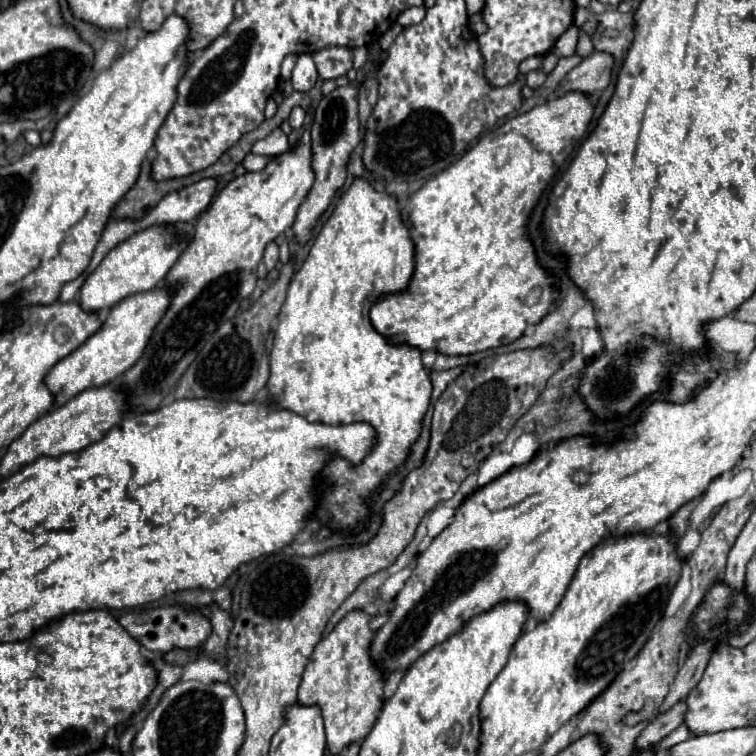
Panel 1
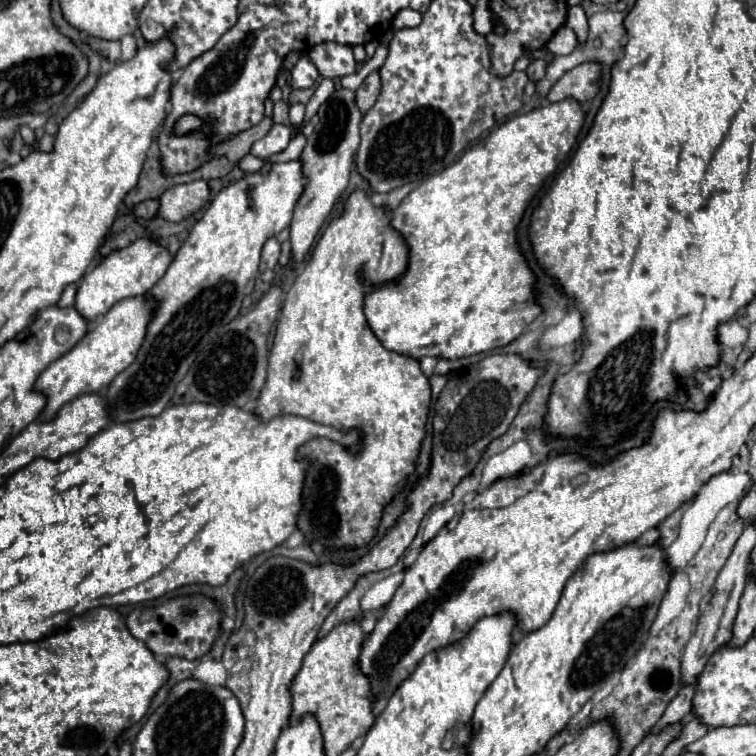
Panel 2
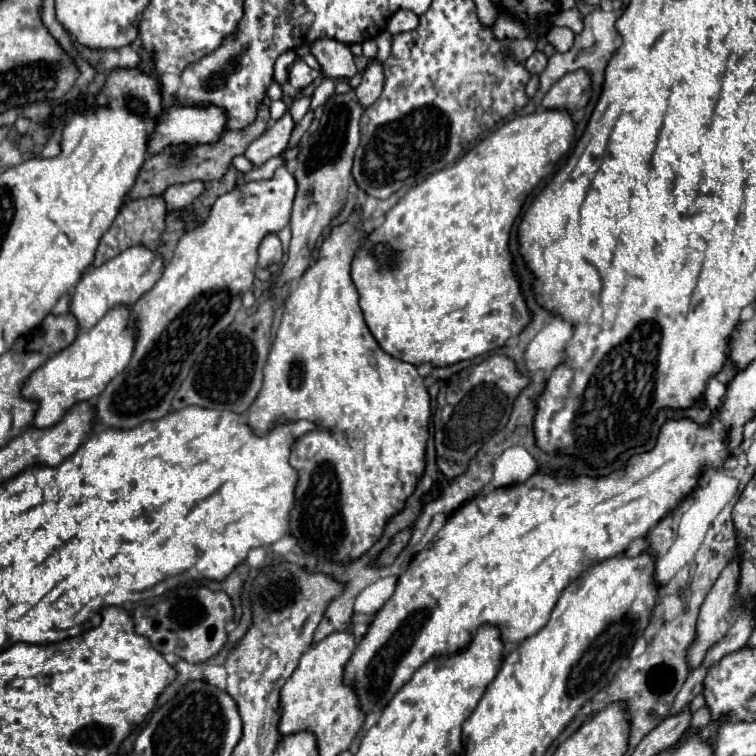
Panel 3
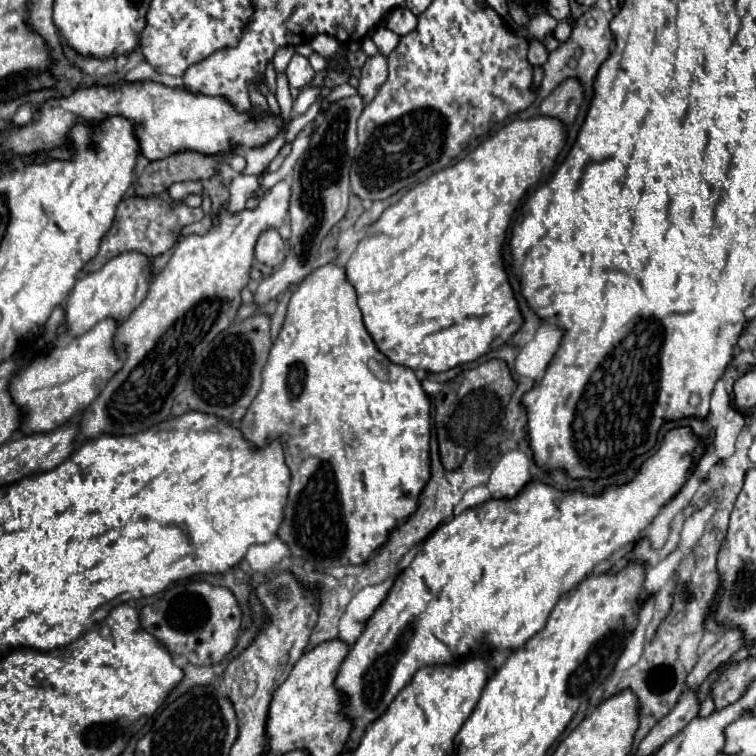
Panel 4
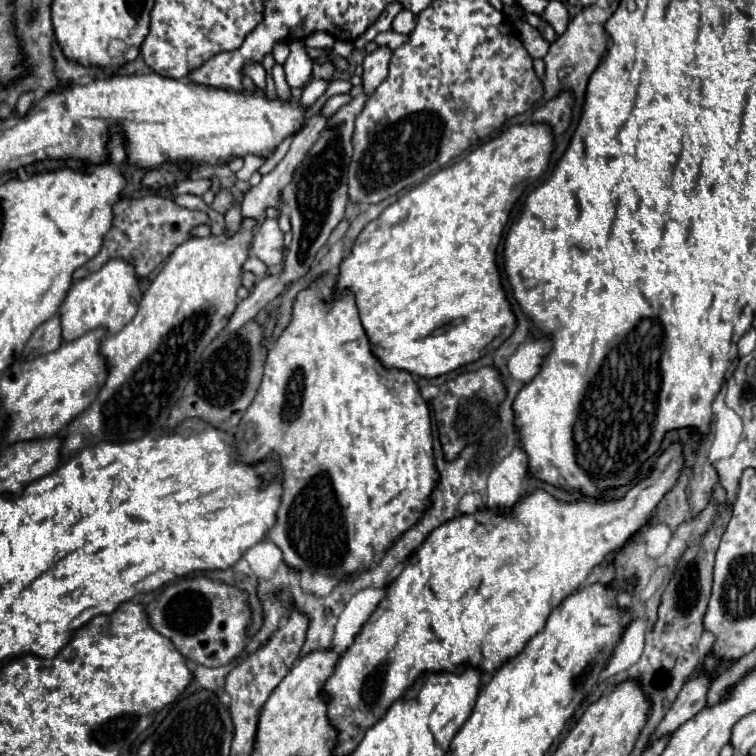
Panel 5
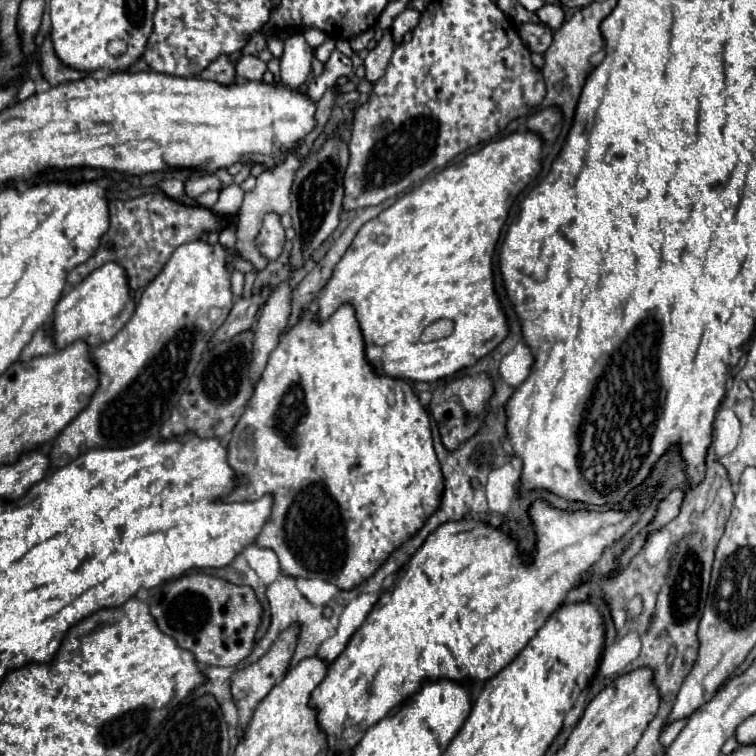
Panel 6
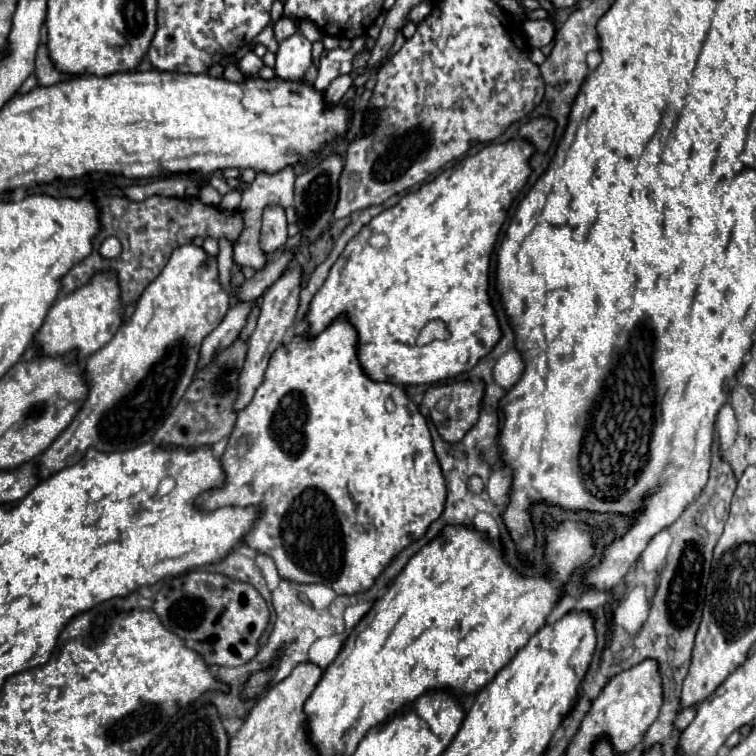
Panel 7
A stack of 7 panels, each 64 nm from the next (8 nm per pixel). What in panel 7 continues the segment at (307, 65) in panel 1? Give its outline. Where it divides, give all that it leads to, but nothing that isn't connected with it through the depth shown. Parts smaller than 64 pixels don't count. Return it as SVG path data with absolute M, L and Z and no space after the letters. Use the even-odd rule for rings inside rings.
M300 32L292 34L280 44L274 68L278 78L300 82L310 66L312 66L312 44Z

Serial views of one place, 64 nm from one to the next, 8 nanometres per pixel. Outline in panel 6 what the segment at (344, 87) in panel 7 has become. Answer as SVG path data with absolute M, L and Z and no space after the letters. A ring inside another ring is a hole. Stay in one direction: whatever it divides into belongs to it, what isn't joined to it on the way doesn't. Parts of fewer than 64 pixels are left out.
M328 88L326 94L316 102L316 116L314 116L314 118L316 118L316 126L314 126L314 130L312 130L308 136L304 136L304 140L302 140L296 148L292 148L292 150L286 154L286 158L284 158L282 164L278 164L278 166L274 166L272 170L266 170L264 174L260 174L256 186L254 186L250 192L246 192L246 196L244 196L244 202L242 202L240 210L238 210L240 222L238 222L236 252L238 252L240 258L250 260L258 270L264 270L268 262L266 262L266 260L258 254L258 250L254 248L254 238L256 238L256 234L258 234L258 230L260 230L260 226L262 226L262 220L264 220L264 216L266 216L268 212L282 212L282 214L284 214L284 212L290 208L290 186L292 186L294 174L296 174L296 170L300 168L302 158L310 152L310 148L312 148L312 144L316 142L316 138L322 134L322 130L324 130L324 126L326 126L330 114L332 114L334 98L336 98L336 94L332 92L332 88Z

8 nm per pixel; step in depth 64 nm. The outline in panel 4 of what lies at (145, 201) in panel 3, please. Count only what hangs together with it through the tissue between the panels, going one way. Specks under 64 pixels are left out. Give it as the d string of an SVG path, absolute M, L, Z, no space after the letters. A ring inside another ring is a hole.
M150 196L150 198L126 198L120 202L118 210L116 210L116 218L112 228L104 234L102 242L100 242L100 250L96 254L96 258L90 262L92 270L98 270L100 266L104 266L104 262L108 262L110 258L128 252L128 250L136 250L142 252L150 258L166 252L168 248L172 248L176 244L176 234L182 230L182 226L192 224L196 220L202 218L202 210L200 208L190 208L184 204L172 206L166 200L158 198L158 196ZM196 214L196 216L194 216Z

